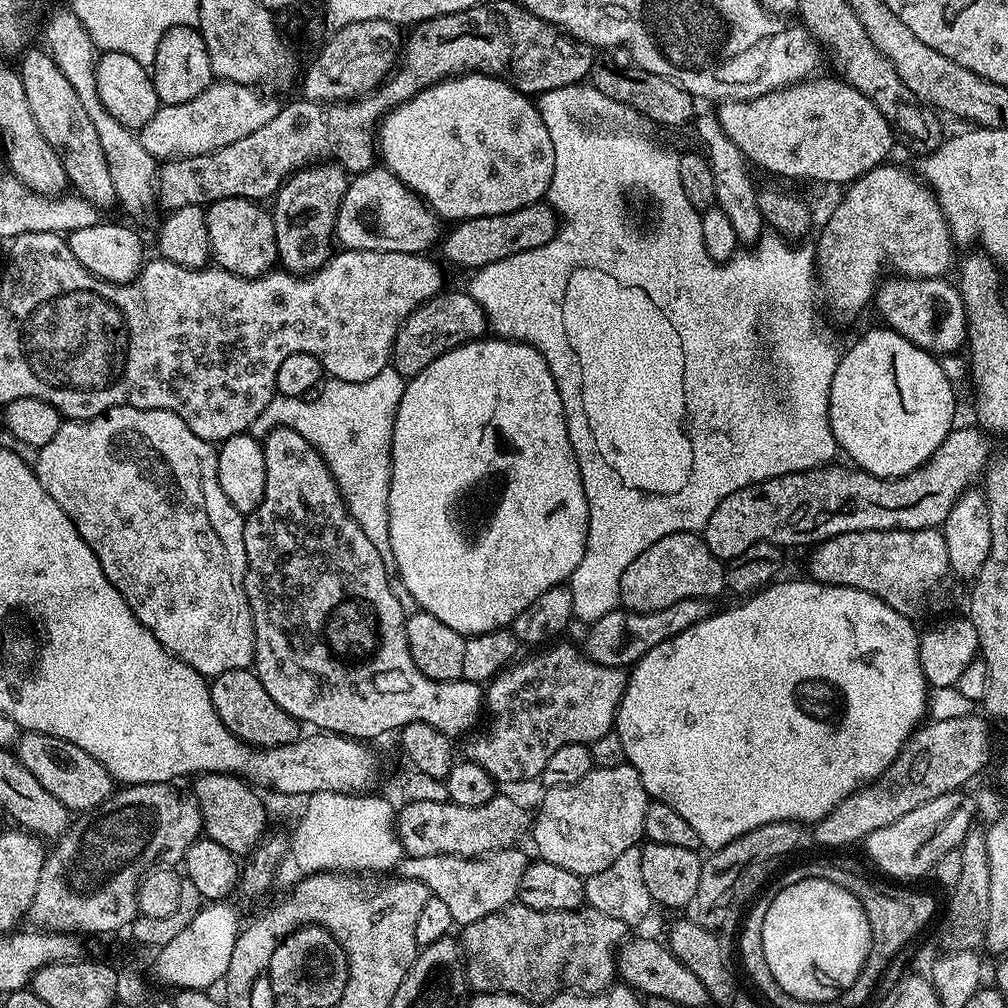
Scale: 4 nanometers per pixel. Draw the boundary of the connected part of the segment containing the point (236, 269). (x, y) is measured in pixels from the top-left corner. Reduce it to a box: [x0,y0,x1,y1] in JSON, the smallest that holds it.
[206,196,278,276]

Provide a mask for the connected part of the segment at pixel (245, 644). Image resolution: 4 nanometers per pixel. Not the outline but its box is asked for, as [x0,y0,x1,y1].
[34,404,256,678]

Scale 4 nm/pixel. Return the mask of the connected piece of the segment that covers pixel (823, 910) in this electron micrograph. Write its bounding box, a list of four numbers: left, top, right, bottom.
[760,878,872,1004]

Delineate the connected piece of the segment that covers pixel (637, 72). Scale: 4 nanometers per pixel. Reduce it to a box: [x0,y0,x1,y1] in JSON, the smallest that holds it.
[590,63,694,128]

